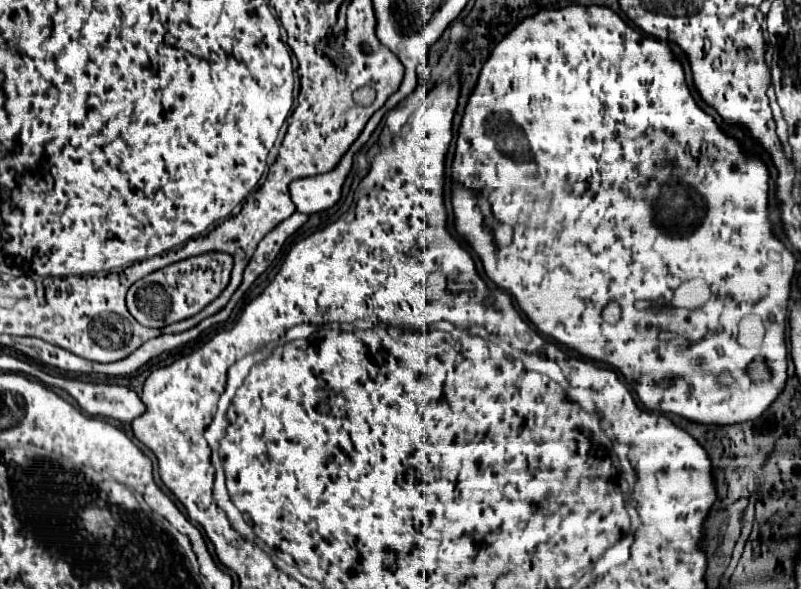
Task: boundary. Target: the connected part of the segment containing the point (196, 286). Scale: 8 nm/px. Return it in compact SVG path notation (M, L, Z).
M211 251L183 261L171 263L163 269L149 273L147 277L135 281L127 291L127 307L131 315L145 327L165 327L169 323L193 317L209 301L213 301L229 283L233 269L233 257L223 251Z

